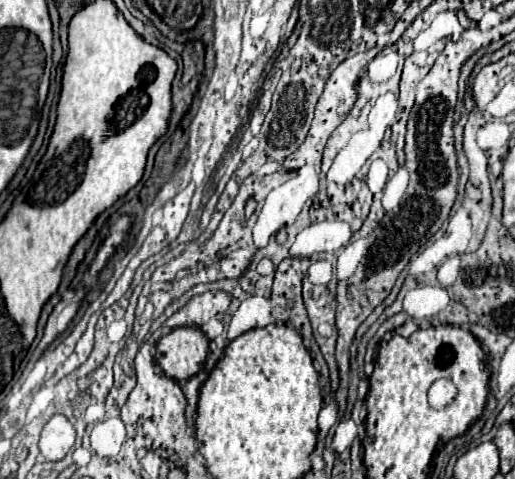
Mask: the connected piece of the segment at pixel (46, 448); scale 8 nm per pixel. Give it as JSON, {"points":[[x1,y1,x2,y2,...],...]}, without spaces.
{"points":[[57,413,45,423,39,439,39,449,45,459,59,461,69,453,73,443,75,443,75,429,71,421,65,415]]}

